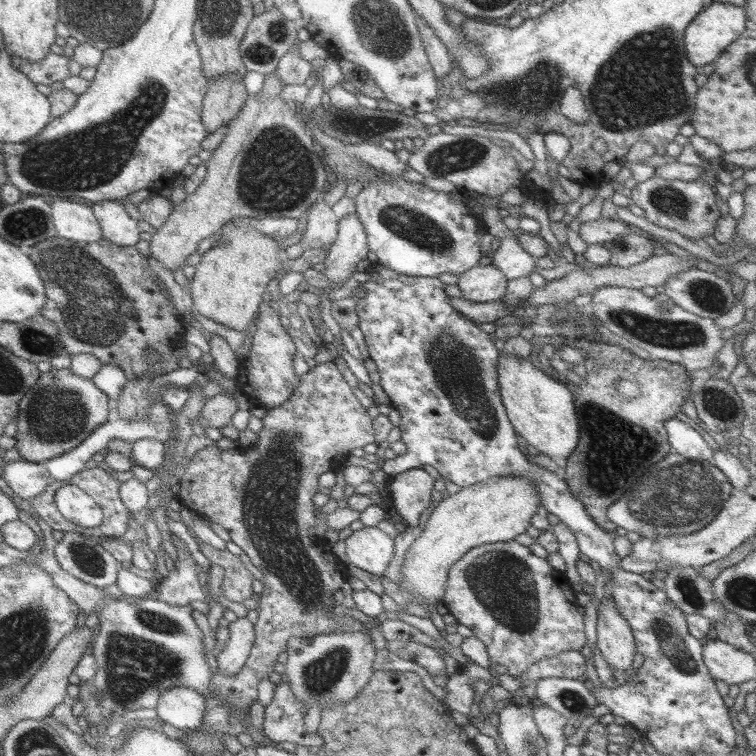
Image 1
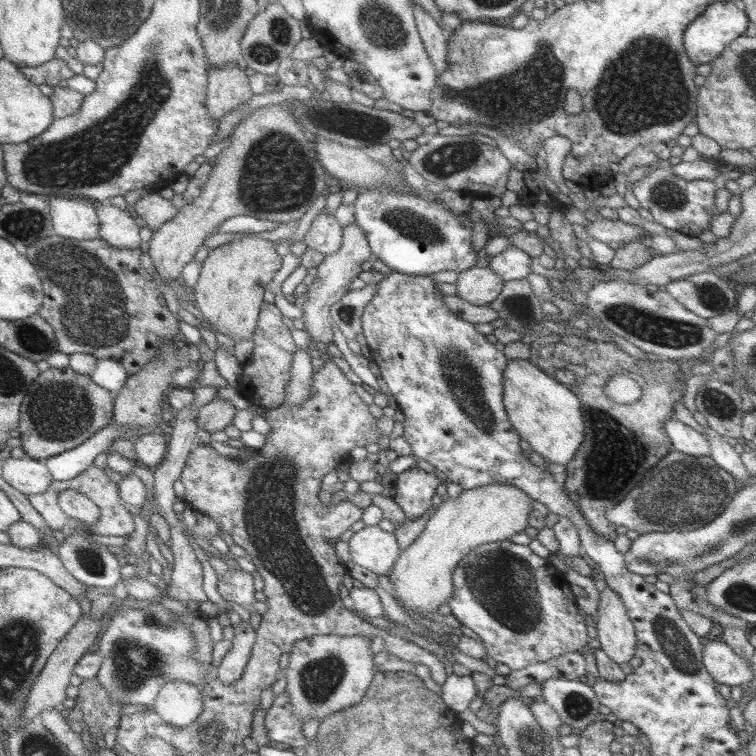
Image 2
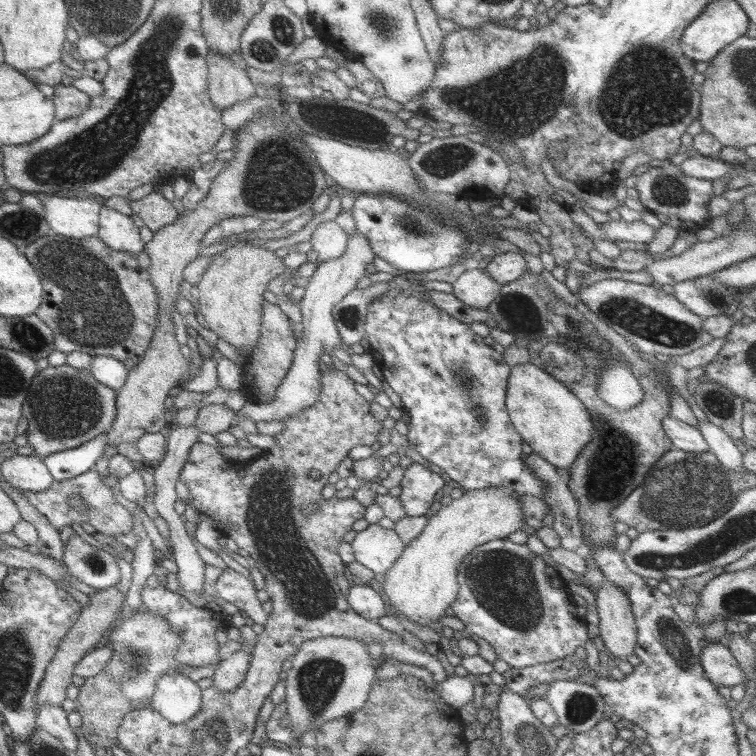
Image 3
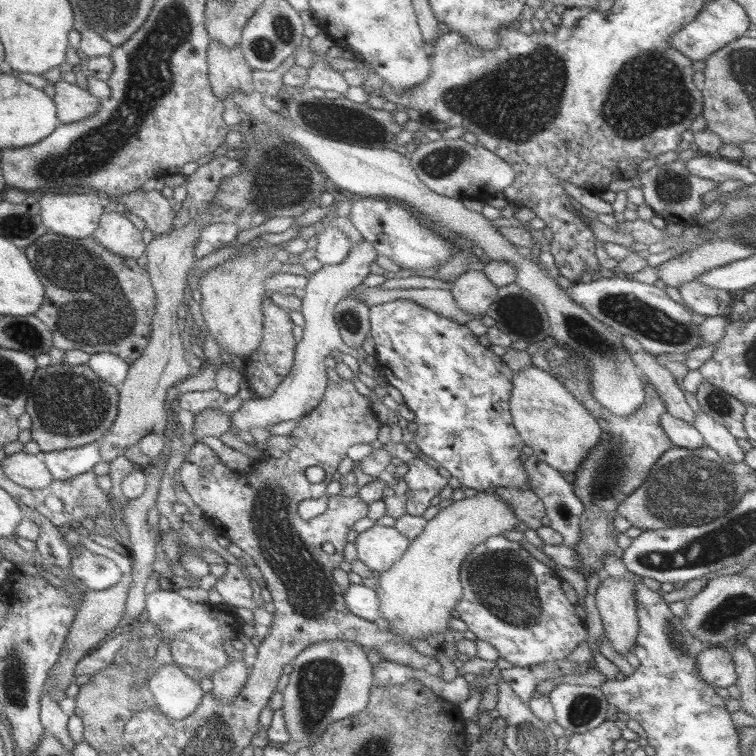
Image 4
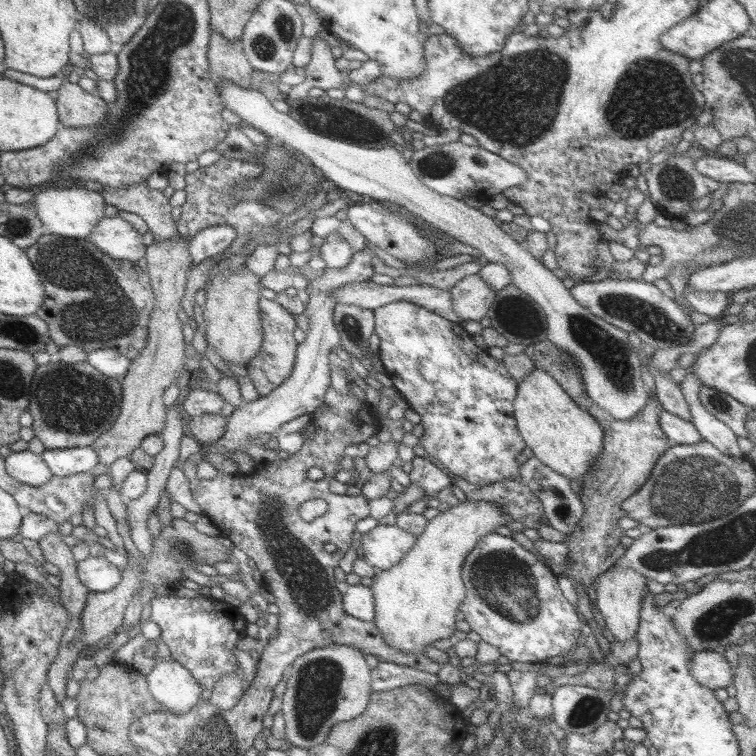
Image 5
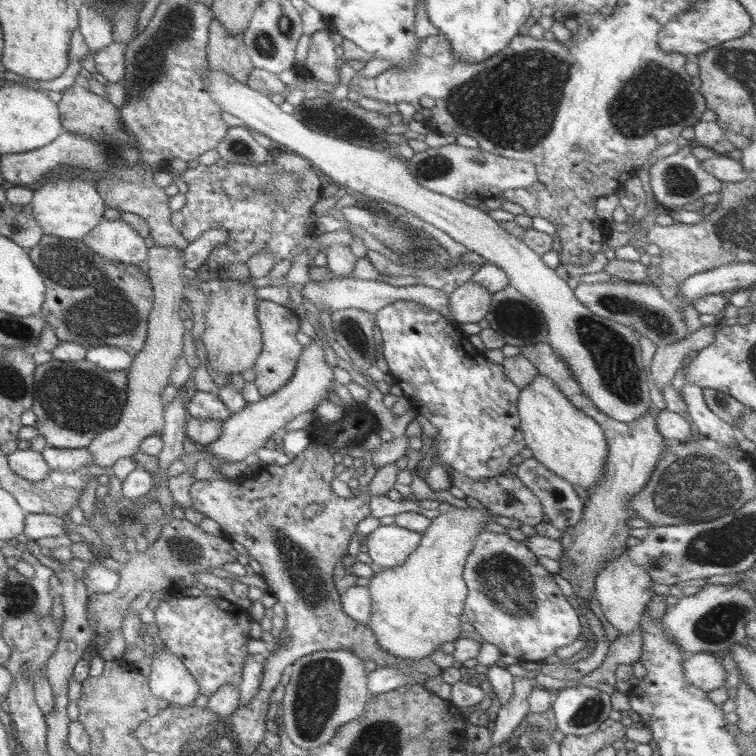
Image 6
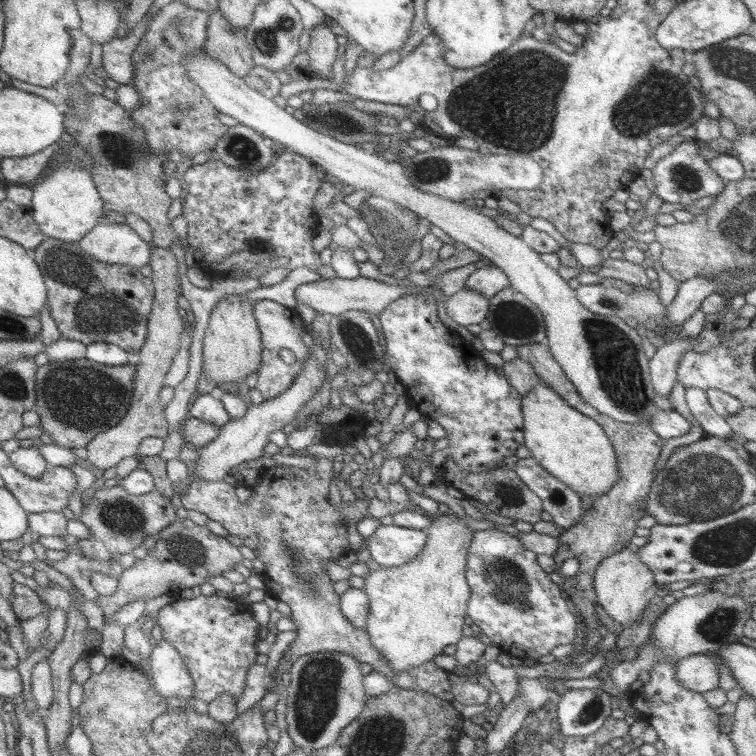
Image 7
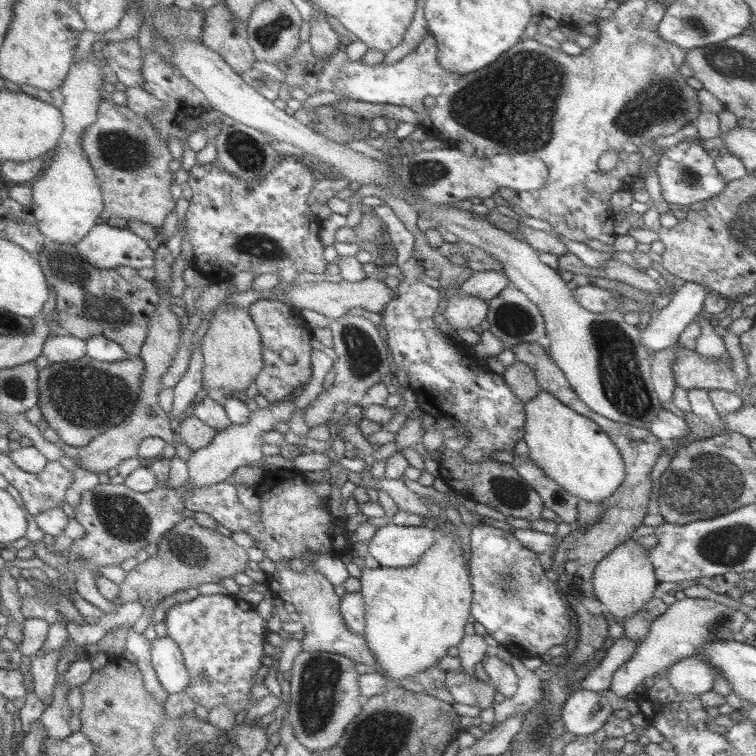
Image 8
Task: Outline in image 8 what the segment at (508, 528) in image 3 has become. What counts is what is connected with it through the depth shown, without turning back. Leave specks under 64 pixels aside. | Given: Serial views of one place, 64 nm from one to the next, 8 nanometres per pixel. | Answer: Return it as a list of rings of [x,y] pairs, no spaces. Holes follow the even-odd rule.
[[[441,517],[439,524],[433,527],[432,532],[435,539],[433,539],[431,546],[425,549],[425,552],[421,554],[421,557],[417,559],[415,564],[403,568],[386,568],[377,565],[371,568],[365,567],[361,570],[361,575],[358,580],[360,583],[359,593],[361,594],[364,604],[364,631],[362,632],[362,635],[363,639],[365,639],[365,643],[367,643],[367,647],[369,647],[369,652],[373,655],[375,663],[377,663],[377,667],[381,669],[379,675],[383,677],[383,684],[385,687],[397,687],[399,686],[399,681],[403,678],[407,676],[413,676],[415,678],[417,673],[425,671],[425,669],[429,667],[433,667],[433,665],[437,664],[441,656],[447,654],[447,648],[457,646],[459,641],[465,635],[463,628],[465,624],[467,624],[467,620],[469,620],[469,605],[471,604],[472,589],[468,582],[465,564],[463,564],[463,550],[461,549],[461,543],[458,542],[456,536],[457,529],[454,528],[454,526],[449,526],[449,524],[444,524],[445,521],[447,520]]]

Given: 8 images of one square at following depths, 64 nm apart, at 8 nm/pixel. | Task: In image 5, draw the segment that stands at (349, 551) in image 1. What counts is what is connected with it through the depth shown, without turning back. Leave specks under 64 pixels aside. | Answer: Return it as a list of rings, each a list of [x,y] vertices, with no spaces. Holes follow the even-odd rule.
[[[380,526],[363,533],[359,538],[358,555],[369,567],[385,571],[397,564],[413,547],[415,536],[395,526]]]

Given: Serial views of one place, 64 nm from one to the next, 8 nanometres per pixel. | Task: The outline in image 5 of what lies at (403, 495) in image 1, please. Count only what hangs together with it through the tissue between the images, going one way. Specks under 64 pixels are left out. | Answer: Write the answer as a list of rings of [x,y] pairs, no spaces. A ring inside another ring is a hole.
[[[415,456],[411,461],[411,470],[407,474],[409,484],[417,484],[423,490],[423,498],[408,505],[406,513],[421,514],[428,506],[428,499],[435,497],[440,490],[450,487],[449,475],[432,460]]]

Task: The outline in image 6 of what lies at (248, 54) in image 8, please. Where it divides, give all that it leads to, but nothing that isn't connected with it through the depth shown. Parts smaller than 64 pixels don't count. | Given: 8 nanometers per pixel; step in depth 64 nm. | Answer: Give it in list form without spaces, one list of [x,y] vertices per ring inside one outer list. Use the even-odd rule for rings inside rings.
[[[214,19],[208,27],[205,56],[209,70],[221,70],[233,80],[245,84],[252,64],[243,45],[242,36],[228,36]]]

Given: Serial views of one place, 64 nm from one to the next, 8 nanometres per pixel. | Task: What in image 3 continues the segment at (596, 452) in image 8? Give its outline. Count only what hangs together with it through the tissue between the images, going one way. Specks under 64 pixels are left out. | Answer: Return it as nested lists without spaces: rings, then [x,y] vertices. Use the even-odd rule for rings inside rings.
[[[532,363],[518,364],[509,369],[505,408],[521,441],[529,445],[532,454],[555,469],[568,469],[591,439],[593,424],[581,401],[561,381]]]

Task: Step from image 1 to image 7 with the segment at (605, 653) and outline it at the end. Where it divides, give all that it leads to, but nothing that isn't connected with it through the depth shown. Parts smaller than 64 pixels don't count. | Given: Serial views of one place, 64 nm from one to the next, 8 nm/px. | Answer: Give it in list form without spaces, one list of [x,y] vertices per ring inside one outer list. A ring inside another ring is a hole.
[[[631,545],[601,560],[592,577],[592,588],[596,602],[603,612],[622,627],[633,624],[657,592],[657,585],[652,575],[643,562],[637,558]]]

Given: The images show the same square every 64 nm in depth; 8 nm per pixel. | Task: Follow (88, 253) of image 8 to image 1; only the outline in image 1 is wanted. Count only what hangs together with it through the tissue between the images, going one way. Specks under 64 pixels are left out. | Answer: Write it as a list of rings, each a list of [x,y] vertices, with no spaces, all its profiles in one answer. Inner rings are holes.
[[[103,201],[92,203],[90,207],[103,240],[120,247],[133,247],[139,241],[141,231],[136,220],[127,215],[122,203]]]

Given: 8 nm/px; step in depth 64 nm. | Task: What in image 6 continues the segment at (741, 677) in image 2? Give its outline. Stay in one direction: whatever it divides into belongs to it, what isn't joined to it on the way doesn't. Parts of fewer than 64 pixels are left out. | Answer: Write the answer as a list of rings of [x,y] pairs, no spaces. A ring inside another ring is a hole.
[[[696,652],[685,656],[681,665],[685,681],[704,693],[724,686],[725,671],[721,667],[720,655]]]

